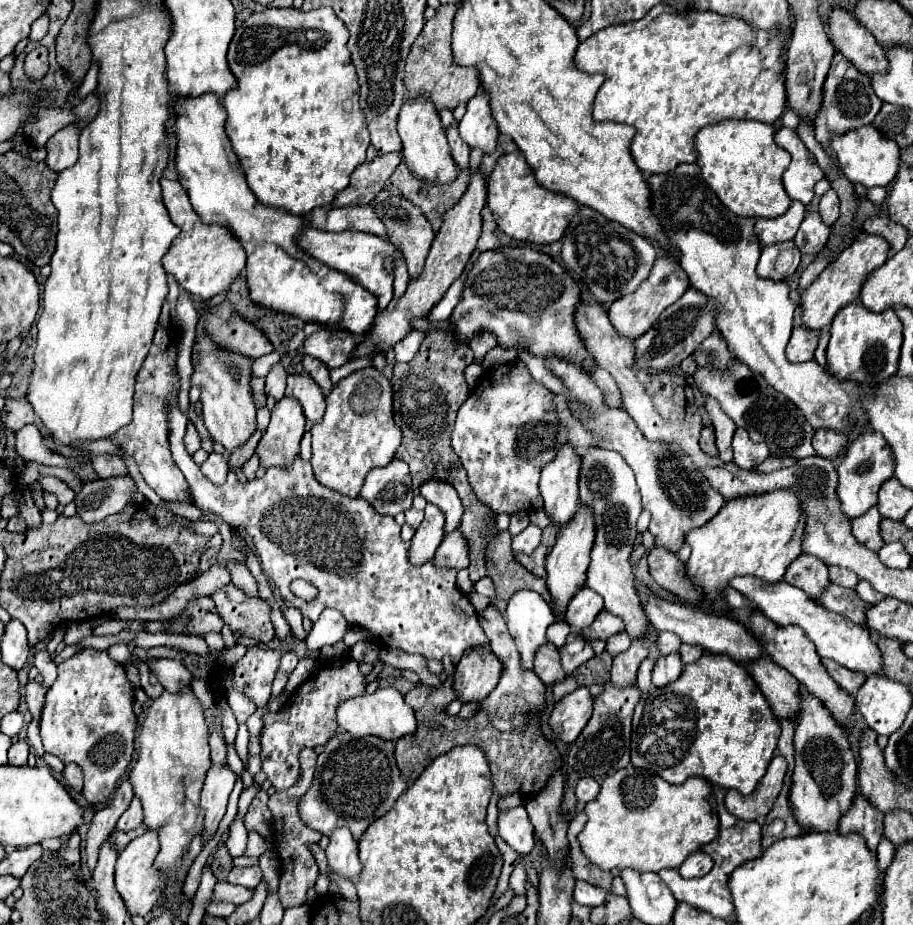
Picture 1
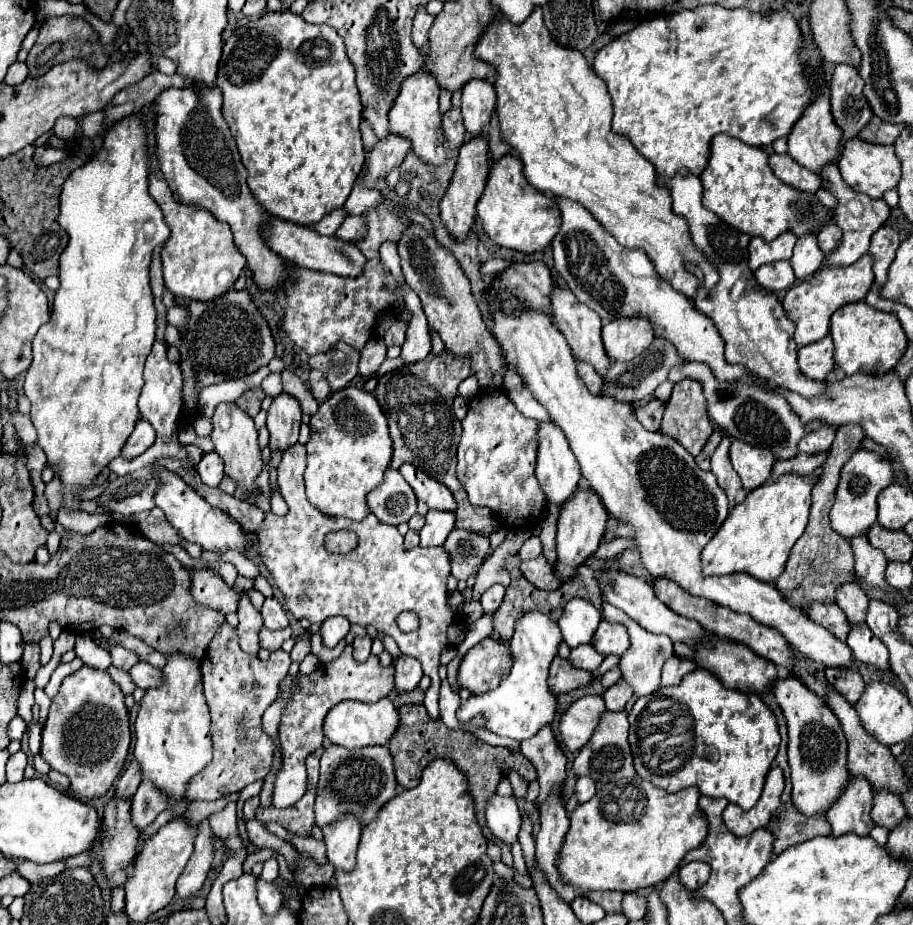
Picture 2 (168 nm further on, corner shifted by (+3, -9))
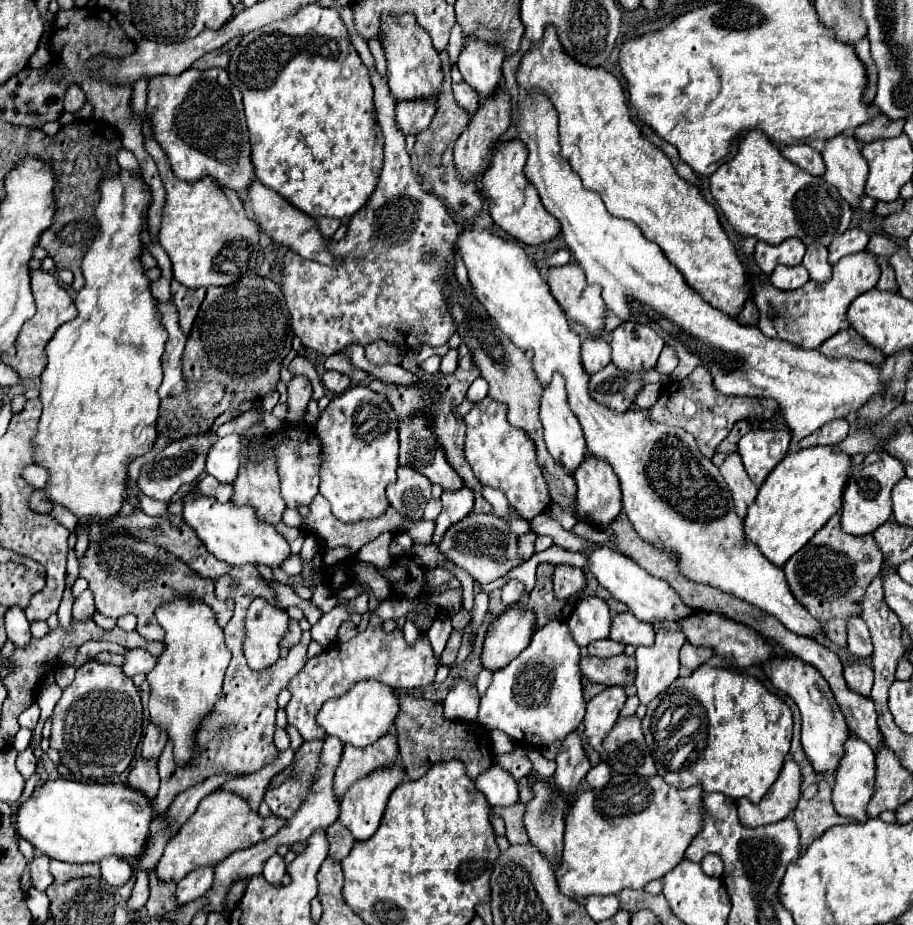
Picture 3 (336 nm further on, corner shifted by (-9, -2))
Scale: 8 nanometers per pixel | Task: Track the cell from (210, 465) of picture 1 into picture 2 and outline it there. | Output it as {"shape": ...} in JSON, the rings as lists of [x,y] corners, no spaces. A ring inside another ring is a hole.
{"shape":[[[212,451],[202,457],[202,461],[196,465],[196,471],[204,485],[218,487],[222,481],[222,475],[224,475],[224,465],[222,465],[222,459],[218,457],[218,453]]]}

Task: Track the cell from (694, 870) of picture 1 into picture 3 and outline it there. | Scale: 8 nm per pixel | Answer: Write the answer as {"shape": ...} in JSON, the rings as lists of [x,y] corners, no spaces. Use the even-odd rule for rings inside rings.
{"shape":[[[716,854],[706,856],[706,858],[702,860],[702,870],[704,870],[706,876],[718,878],[718,876],[722,874],[722,860],[720,860],[720,856],[716,856]]]}

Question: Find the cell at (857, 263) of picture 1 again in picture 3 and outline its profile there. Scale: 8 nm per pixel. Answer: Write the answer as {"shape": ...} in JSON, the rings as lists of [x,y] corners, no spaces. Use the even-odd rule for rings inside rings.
{"shape":[[[850,254],[848,258],[842,258],[832,272],[830,282],[818,286],[816,282],[806,282],[802,290],[794,292],[780,292],[770,282],[760,282],[760,278],[754,280],[754,302],[760,312],[766,310],[766,306],[772,306],[774,318],[760,316],[758,328],[772,338],[782,338],[798,346],[806,348],[818,348],[822,342],[826,342],[830,336],[834,336],[840,330],[850,328],[850,322],[846,318],[846,310],[852,304],[854,298],[868,292],[876,286],[880,278],[880,268],[876,264],[874,254]]]}

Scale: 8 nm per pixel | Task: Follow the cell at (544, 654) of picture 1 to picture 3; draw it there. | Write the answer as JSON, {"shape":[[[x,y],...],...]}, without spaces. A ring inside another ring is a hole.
{"shape":[[[612,656],[612,658],[580,658],[582,674],[598,684],[604,686],[626,686],[632,684],[636,678],[636,660],[634,656]]]}

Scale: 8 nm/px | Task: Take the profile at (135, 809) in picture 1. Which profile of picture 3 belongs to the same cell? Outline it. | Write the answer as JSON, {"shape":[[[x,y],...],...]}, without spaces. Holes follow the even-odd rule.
{"shape":[[[245,564],[241,566],[232,566],[228,574],[220,576],[214,583],[215,594],[219,598],[234,598],[236,608],[234,608],[234,616],[232,620],[224,626],[224,634],[226,634],[226,646],[232,652],[232,660],[230,666],[226,670],[224,676],[224,686],[222,686],[222,696],[216,700],[214,710],[210,712],[210,716],[206,716],[198,730],[196,730],[196,760],[188,766],[180,766],[176,764],[174,756],[172,756],[172,742],[166,744],[164,752],[158,758],[158,770],[160,770],[160,792],[156,796],[156,808],[158,812],[166,812],[168,806],[172,804],[172,800],[186,788],[194,786],[200,782],[200,778],[210,778],[222,772],[234,772],[234,774],[252,774],[260,768],[264,768],[266,764],[270,764],[278,750],[272,742],[274,736],[274,726],[276,726],[276,698],[280,694],[282,688],[286,688],[290,684],[290,680],[304,668],[306,660],[308,660],[308,645],[312,641],[310,631],[304,631],[298,646],[292,646],[290,654],[286,658],[278,658],[272,666],[256,672],[246,664],[246,658],[242,654],[242,638],[244,638],[244,618],[246,618],[246,610],[250,606],[250,602],[256,596],[262,596],[268,602],[276,604],[276,592],[274,588],[270,588],[258,568],[254,564]]]}

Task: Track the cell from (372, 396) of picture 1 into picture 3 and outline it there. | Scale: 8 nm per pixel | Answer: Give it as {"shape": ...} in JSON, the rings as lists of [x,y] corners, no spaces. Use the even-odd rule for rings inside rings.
{"shape":[[[354,386],[346,390],[346,394],[340,394],[334,398],[328,408],[320,414],[318,424],[314,426],[314,432],[318,434],[322,448],[324,448],[324,464],[320,472],[320,494],[330,502],[332,514],[340,522],[360,522],[360,520],[372,520],[386,512],[388,498],[386,498],[386,486],[396,482],[396,468],[398,468],[398,420],[396,414],[386,400],[384,394],[376,394],[366,386]]]}

